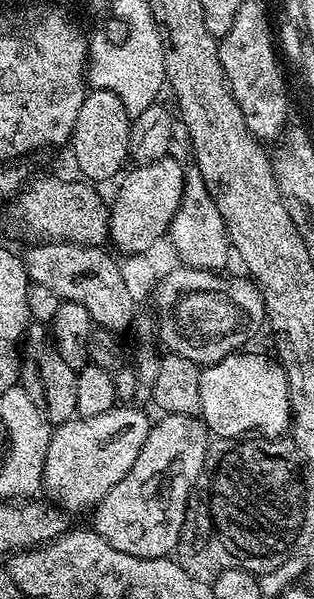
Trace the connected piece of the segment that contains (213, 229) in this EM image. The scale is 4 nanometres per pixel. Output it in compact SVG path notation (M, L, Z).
M191 166L183 174L183 193L181 194L181 206L177 206L177 214L171 220L169 229L169 241L175 247L179 255L178 263L189 268L200 268L210 272L219 272L227 264L227 259L232 259L233 249L231 241L227 238L227 223L221 218L205 182L201 178L198 168Z

